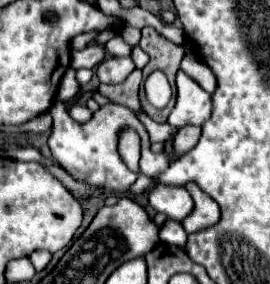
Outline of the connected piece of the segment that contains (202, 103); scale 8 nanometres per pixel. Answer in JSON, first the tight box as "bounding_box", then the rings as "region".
{"bounding_box":[168,69,212,127],"region":[[[182,69],[176,75],[176,107],[168,117],[172,127],[184,125],[202,125],[212,115],[212,97],[206,93],[192,77],[188,77]]]}

